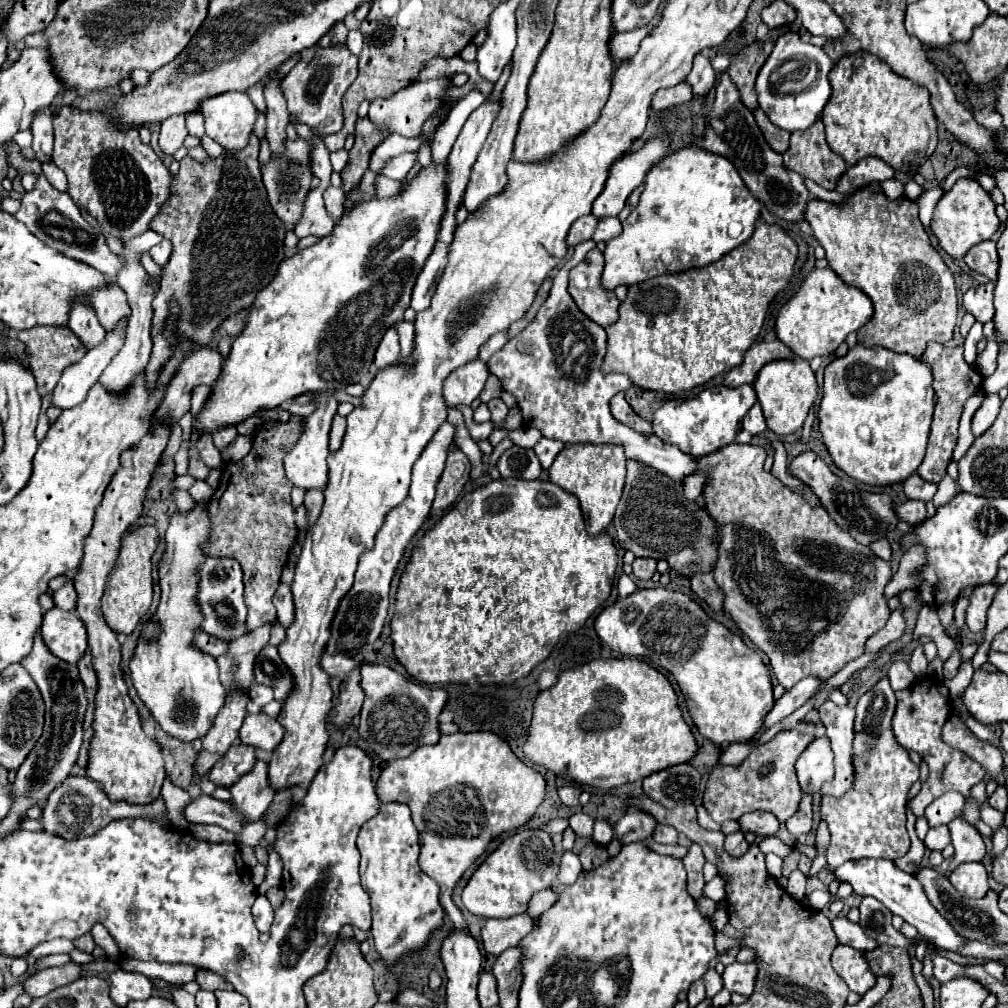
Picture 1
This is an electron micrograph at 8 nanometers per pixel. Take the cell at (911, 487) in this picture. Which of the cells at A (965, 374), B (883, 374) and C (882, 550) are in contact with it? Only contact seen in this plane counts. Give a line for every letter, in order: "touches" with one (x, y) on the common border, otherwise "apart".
A: touches (925, 479)
B: touches (907, 478)
C: apart

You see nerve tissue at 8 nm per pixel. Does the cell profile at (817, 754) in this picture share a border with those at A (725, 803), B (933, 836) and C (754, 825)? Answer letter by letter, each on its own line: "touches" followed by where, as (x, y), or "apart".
A: touches (795, 767)
B: apart
C: apart

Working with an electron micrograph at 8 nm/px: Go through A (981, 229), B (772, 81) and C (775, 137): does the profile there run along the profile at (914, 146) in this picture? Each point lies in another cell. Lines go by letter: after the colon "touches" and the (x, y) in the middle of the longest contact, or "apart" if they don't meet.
A: apart
B: touches (830, 91)
C: apart

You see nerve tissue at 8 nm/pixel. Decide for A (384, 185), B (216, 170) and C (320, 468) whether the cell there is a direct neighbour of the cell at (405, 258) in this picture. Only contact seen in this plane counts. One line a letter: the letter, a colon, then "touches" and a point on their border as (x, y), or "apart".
A: touches (391, 195)
B: touches (268, 284)
C: touches (324, 391)

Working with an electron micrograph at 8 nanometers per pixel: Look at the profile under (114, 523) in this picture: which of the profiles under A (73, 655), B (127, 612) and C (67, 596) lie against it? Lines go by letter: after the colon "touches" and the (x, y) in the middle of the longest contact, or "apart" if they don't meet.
A: touches (85, 627)
B: touches (105, 583)
C: touches (75, 592)

